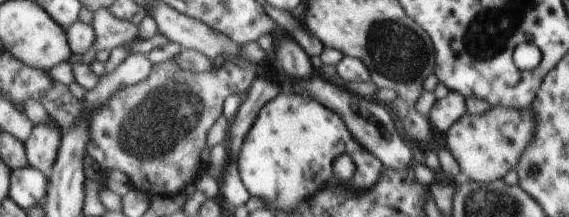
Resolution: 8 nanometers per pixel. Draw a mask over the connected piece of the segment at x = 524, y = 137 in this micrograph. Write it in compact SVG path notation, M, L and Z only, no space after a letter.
M496 106L482 115L471 115L466 112L445 134L441 135L440 139L459 164L462 178L485 184L503 179L509 170L516 168L521 154L524 154L527 145L534 138L534 124L534 115L530 108L517 110Z

